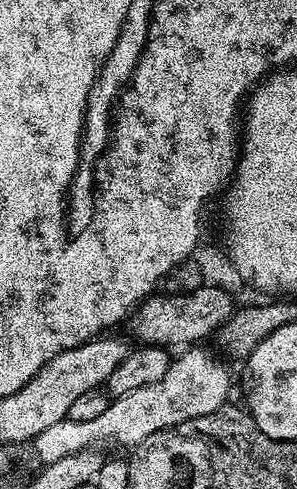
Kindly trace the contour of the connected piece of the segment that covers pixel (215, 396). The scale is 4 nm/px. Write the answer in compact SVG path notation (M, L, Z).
M195 344L184 349L187 350L184 354L176 353L171 359L169 372L165 372L157 384L145 384L145 388L133 388L133 392L112 397L105 412L94 420L69 420L65 417L50 428L45 428L45 432L33 440L40 463L56 462L70 454L79 454L82 450L99 448L102 442L120 442L126 448L134 448L145 440L145 436L153 436L162 430L180 426L185 420L218 410L228 401L231 374L222 362L224 359L214 349L203 348Z

